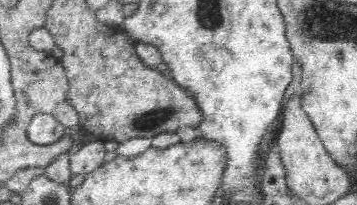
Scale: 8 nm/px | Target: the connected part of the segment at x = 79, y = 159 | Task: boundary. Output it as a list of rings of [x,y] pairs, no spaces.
[[[98,140],[81,146],[70,155],[70,170],[73,175],[87,175],[103,163],[115,159],[116,151],[107,151],[104,141]]]

